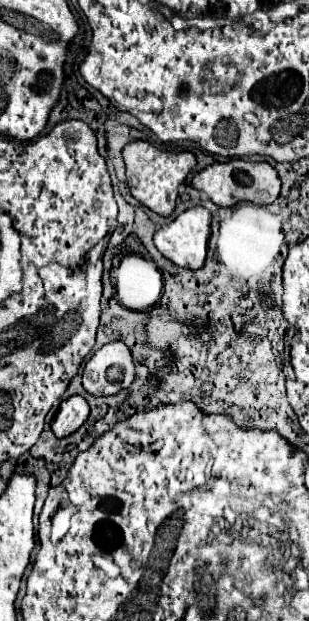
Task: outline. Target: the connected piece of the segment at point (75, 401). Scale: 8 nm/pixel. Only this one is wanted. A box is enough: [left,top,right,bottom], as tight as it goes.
[50,395,90,437]

